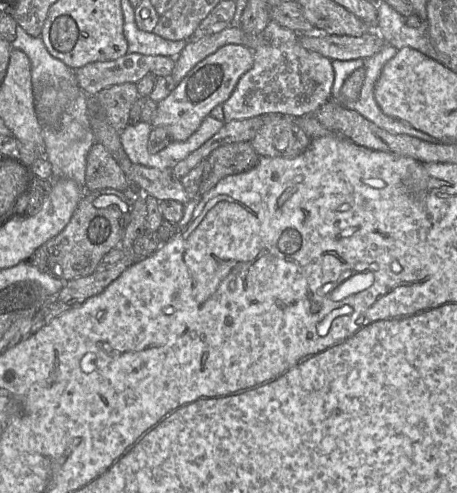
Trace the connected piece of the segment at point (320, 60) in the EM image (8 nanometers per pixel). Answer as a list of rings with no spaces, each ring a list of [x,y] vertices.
[[[270,20],[267,27],[263,32],[264,41],[253,51],[254,63],[250,70],[241,76],[235,89],[230,97],[223,103],[224,122],[230,122],[233,120],[243,120],[256,116],[261,116],[270,113],[281,113],[297,117],[313,115],[322,105],[324,105],[329,99],[331,99],[332,86],[334,82],[334,70],[332,66],[332,60],[313,51],[305,49],[300,44],[300,35],[295,31],[285,28],[278,24],[274,20]]]

